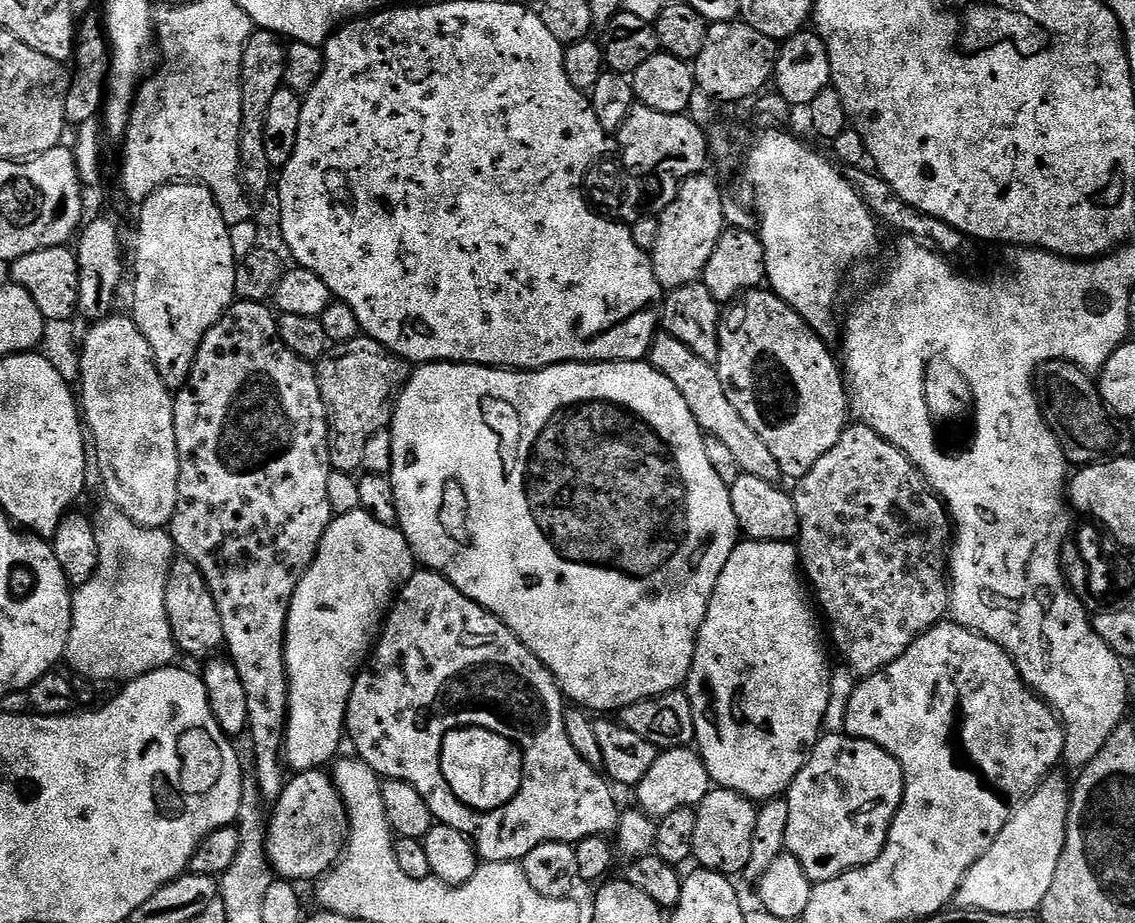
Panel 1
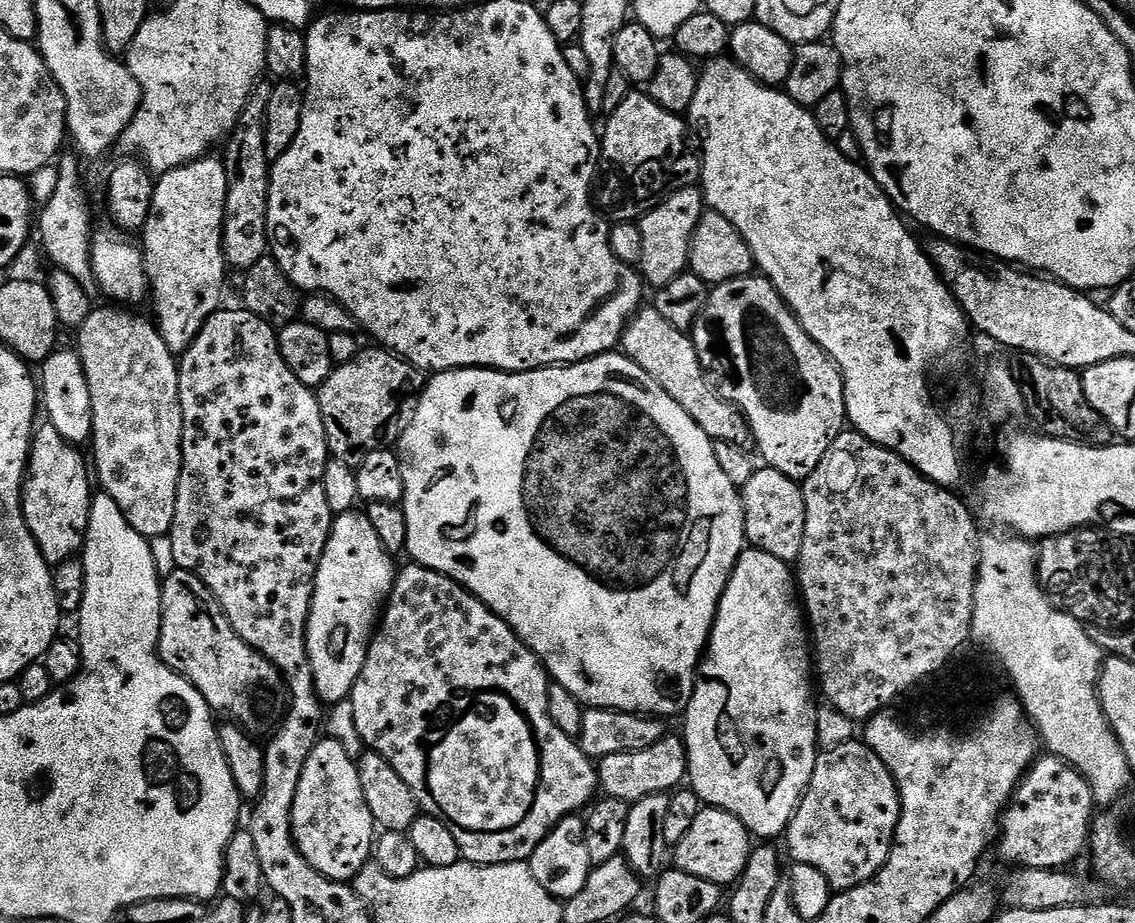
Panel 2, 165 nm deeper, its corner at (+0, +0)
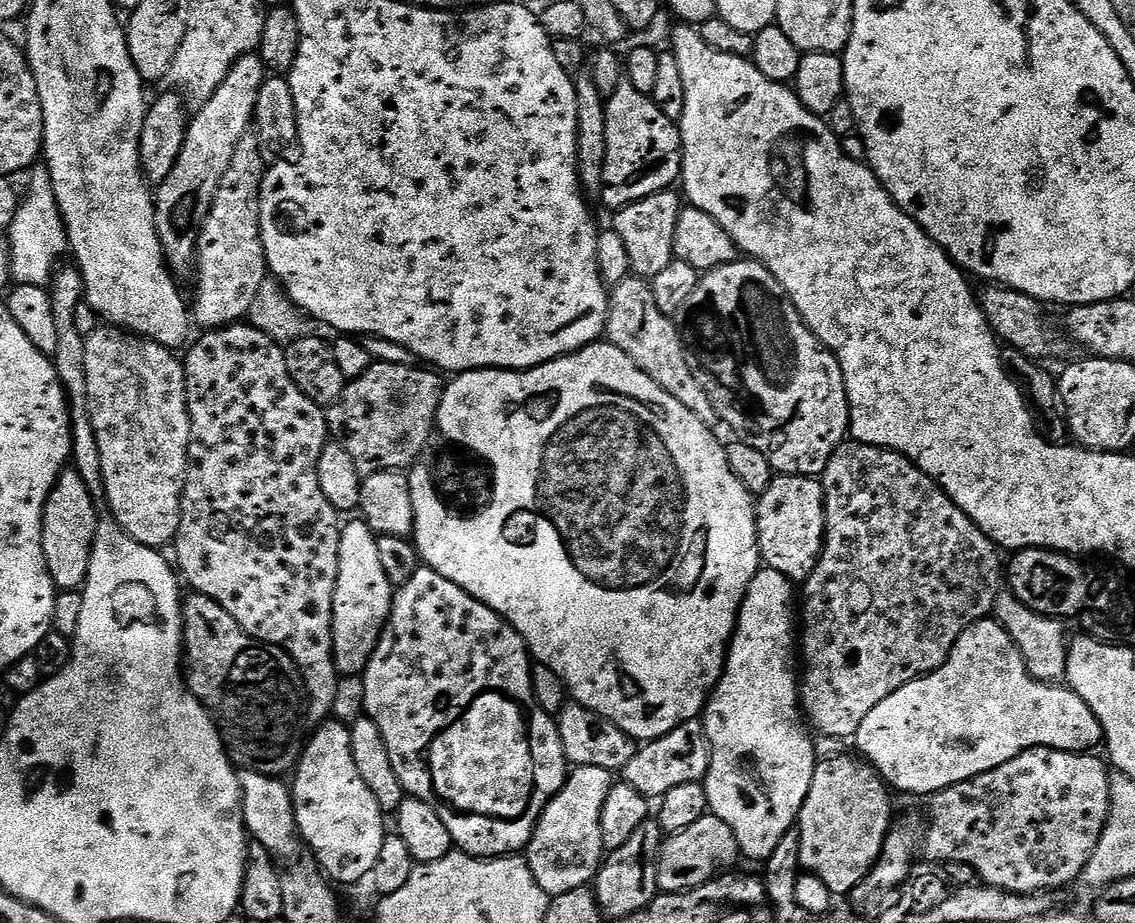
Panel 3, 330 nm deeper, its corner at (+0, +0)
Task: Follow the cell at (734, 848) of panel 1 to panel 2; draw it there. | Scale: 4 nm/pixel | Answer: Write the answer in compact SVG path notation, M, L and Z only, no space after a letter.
M704 806L701 807L698 818L694 818L694 823L690 825L686 838L674 845L675 867L686 874L694 874L694 878L706 878L706 882L732 886L746 870L746 862L753 847L752 833L742 821L734 818L734 814L721 808Z

